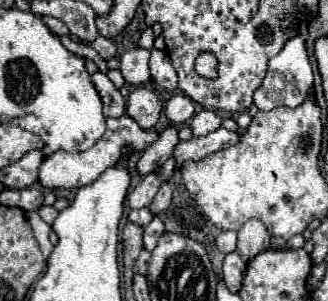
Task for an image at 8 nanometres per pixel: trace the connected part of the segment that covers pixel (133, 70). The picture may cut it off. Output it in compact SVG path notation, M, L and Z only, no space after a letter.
M137 48L137 50L127 50L121 56L119 62L119 70L125 76L125 82L133 84L133 86L143 86L151 80L151 72L149 72L149 50Z

